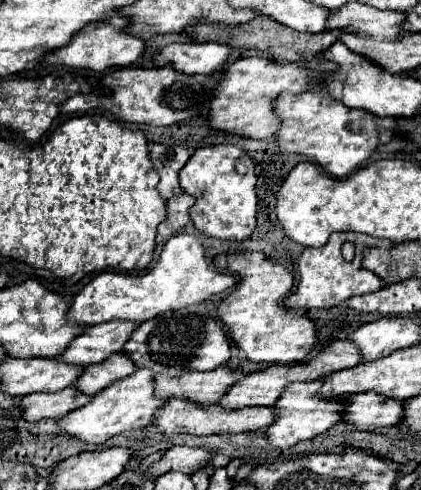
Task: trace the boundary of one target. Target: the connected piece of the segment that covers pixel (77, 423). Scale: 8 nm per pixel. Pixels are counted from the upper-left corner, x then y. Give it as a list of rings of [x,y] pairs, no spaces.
[[[138,370],[132,376],[118,380],[116,384],[98,392],[92,404],[86,404],[76,412],[66,414],[62,420],[58,420],[58,424],[64,432],[80,438],[82,442],[100,444],[102,440],[108,440],[110,436],[116,436],[120,432],[150,426],[154,422],[156,410],[160,410],[166,402],[168,402],[166,398],[158,398],[154,394],[154,374],[148,370]]]

